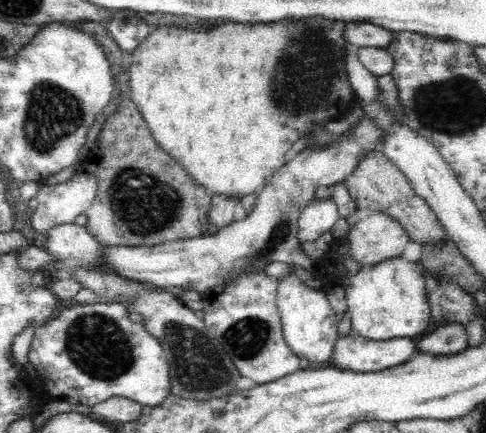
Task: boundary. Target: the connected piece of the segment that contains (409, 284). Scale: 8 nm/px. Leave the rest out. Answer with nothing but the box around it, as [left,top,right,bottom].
[344,256,433,341]

